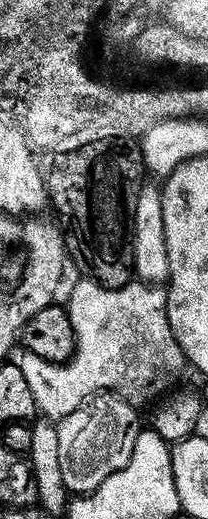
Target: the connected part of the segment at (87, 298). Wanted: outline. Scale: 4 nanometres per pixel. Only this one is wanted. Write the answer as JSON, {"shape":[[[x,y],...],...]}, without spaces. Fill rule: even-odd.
{"shape":[[[89,279],[79,282],[71,291],[68,304],[74,332],[74,353],[70,360],[57,365],[39,357],[22,355],[16,361],[20,371],[24,371],[24,379],[28,379],[28,388],[32,390],[37,412],[46,419],[61,419],[76,411],[83,401],[103,391],[124,398],[129,405],[142,407],[145,401],[153,402],[173,390],[187,359],[166,318],[166,289],[145,283],[131,283],[123,289],[106,289]]]}

